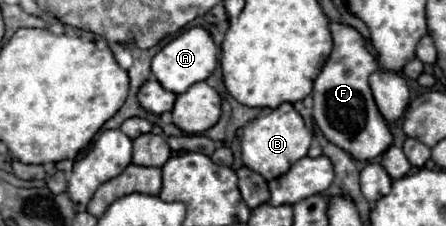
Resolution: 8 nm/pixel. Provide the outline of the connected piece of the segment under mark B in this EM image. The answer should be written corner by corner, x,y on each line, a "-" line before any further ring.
282,103
270,115
258,117
242,129
242,161
246,167
270,181
284,175
298,159
306,157
310,143
312,133
306,129
304,119
296,113
292,103

